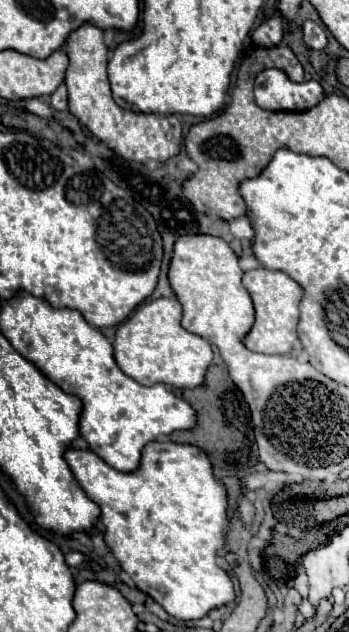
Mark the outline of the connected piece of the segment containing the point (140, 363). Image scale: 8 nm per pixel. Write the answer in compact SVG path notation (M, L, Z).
M175 297L151 299L135 309L135 313L117 327L113 355L123 373L141 385L163 383L177 389L193 389L203 383L203 375L213 361L207 339L193 335L181 327L181 305Z

